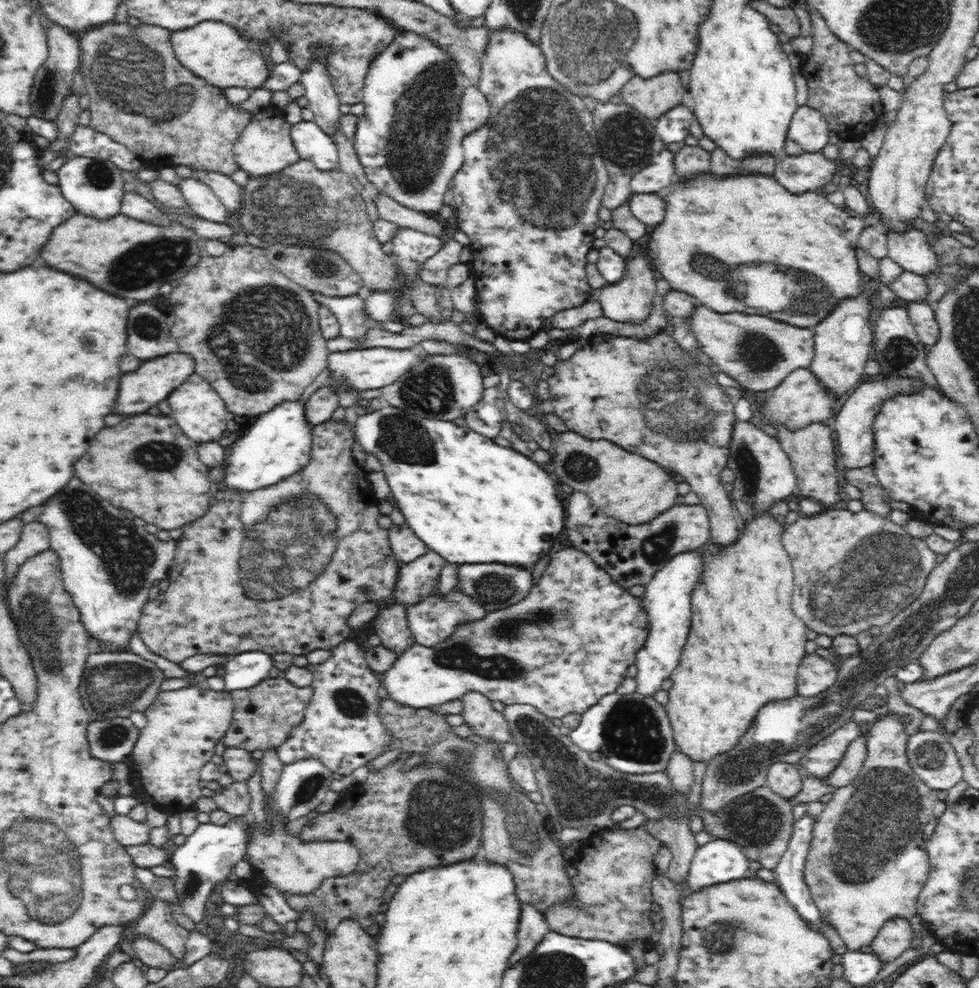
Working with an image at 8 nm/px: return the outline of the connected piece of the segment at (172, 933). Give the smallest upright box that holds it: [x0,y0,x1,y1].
[117,897,190,969]

